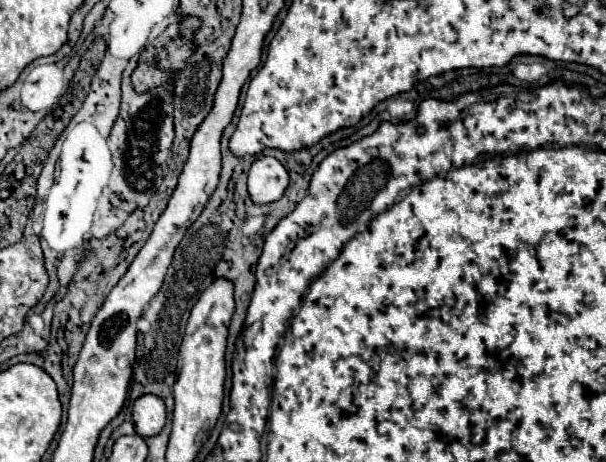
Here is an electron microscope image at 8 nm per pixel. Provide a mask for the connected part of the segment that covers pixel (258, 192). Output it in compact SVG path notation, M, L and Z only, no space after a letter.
M263 156L251 164L247 186L253 204L269 204L283 196L289 186L289 174L277 158Z

